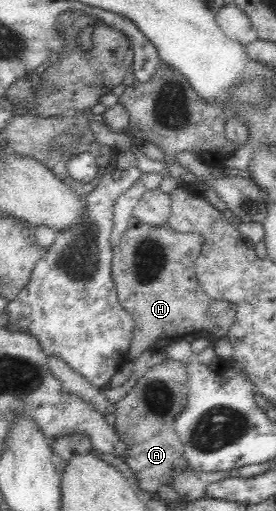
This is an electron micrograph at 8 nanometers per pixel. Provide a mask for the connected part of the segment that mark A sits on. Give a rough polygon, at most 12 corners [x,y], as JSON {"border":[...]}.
{"border":[[165,358],[113,403],[141,491],[191,470],[174,429],[186,364]]}

